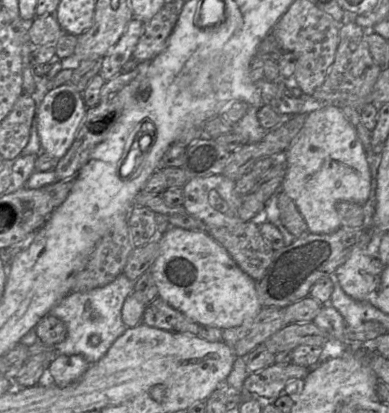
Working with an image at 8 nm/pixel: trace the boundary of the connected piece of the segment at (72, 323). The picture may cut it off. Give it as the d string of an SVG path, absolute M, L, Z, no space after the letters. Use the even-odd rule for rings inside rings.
M120 274L103 287L88 291L70 292L60 300L48 313L61 319L67 327L65 339L60 344L53 346L57 353L59 355L80 355L90 364L99 361L128 328L122 320L122 307L128 295L133 293L134 284L135 281ZM92 335L99 337L97 345L89 343L89 338Z

